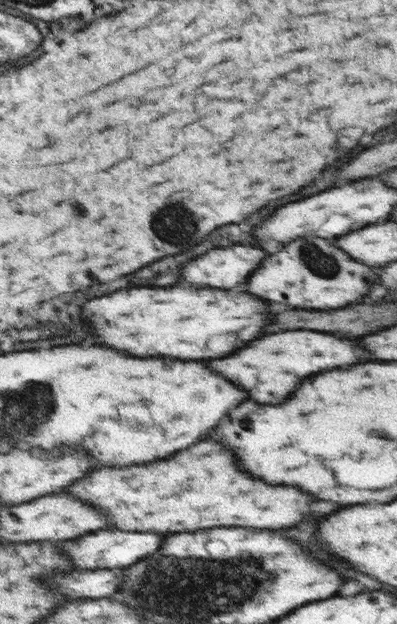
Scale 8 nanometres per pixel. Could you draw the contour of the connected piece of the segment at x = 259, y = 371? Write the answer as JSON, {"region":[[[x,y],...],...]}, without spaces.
{"region":[[[295,330],[283,334],[265,334],[263,338],[251,342],[251,346],[247,346],[245,350],[239,350],[239,354],[211,360],[211,366],[215,366],[219,374],[227,374],[227,378],[231,378],[231,382],[235,382],[237,386],[243,386],[243,390],[251,394],[251,400],[259,400],[261,404],[281,404],[311,374],[319,374],[345,364],[365,362],[369,358],[371,354],[355,340],[345,340],[311,330]]]}

